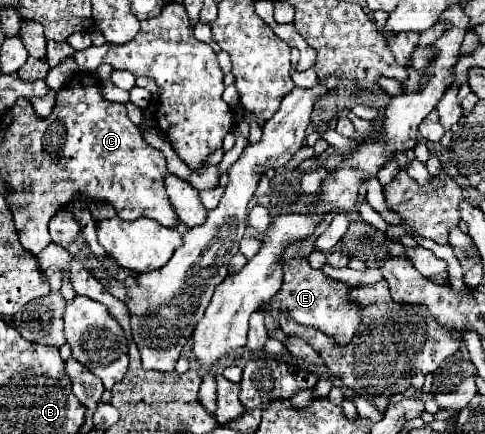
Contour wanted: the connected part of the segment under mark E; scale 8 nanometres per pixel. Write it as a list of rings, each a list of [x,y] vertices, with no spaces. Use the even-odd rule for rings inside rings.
[[[284,259],[282,261],[282,271],[284,271],[284,283],[280,293],[274,295],[274,301],[268,301],[266,305],[260,305],[260,313],[272,319],[278,319],[280,315],[292,317],[296,323],[304,327],[318,329],[326,333],[334,345],[344,347],[352,341],[360,317],[362,317],[362,307],[350,297],[352,289],[348,283],[336,281],[332,277],[326,277],[322,271],[312,269],[306,259]]]

